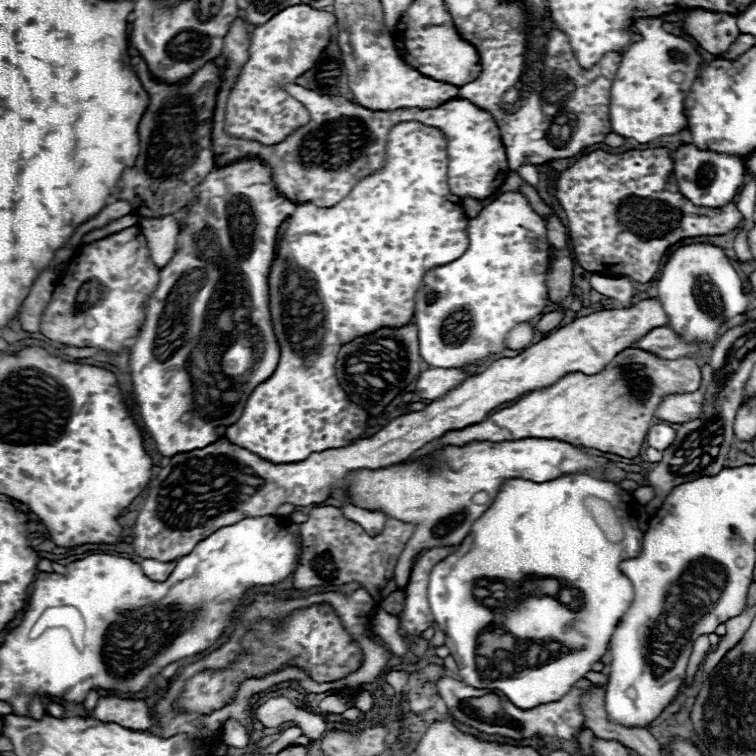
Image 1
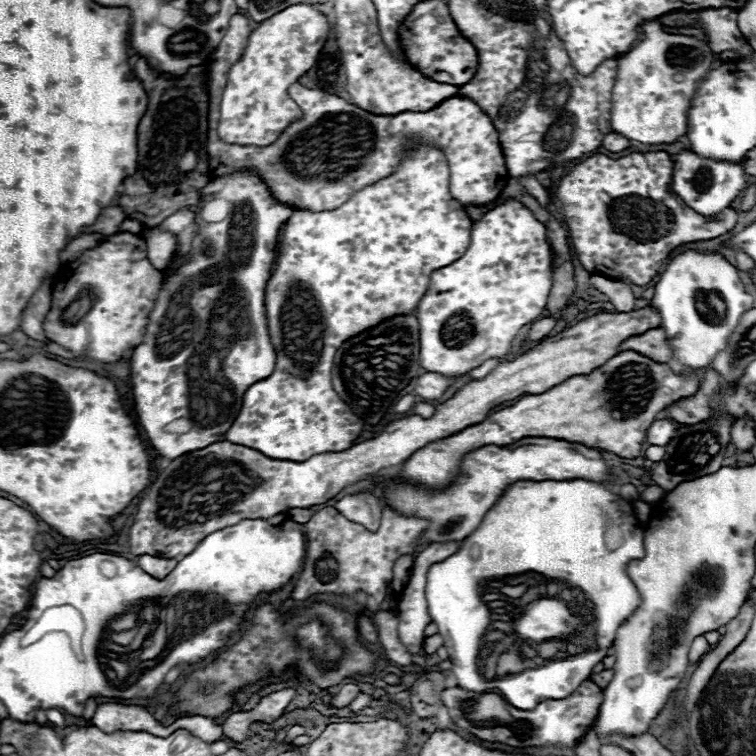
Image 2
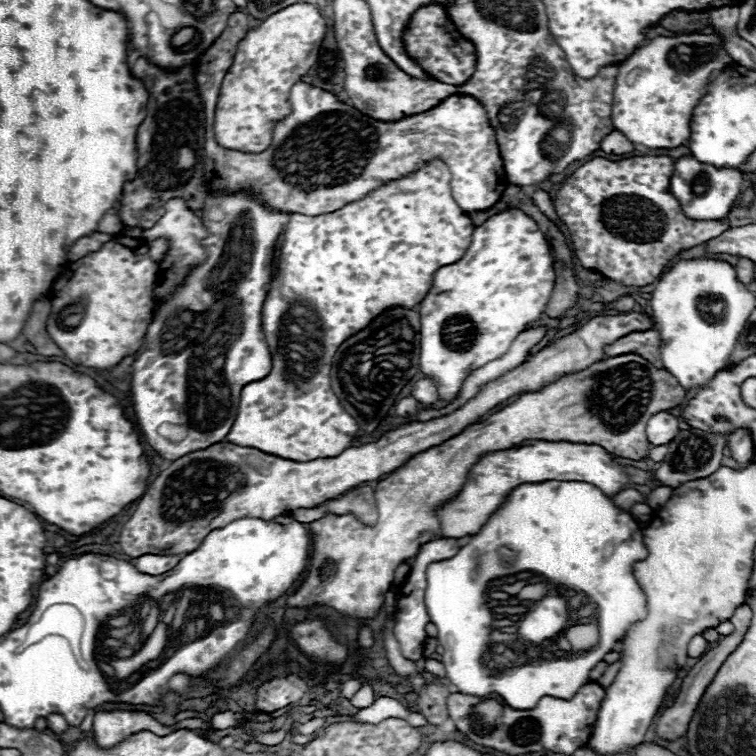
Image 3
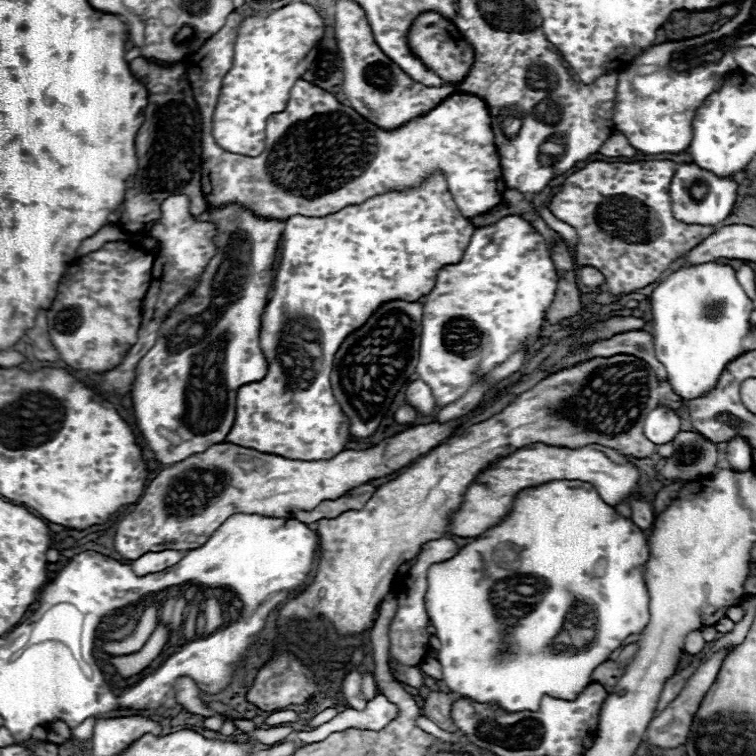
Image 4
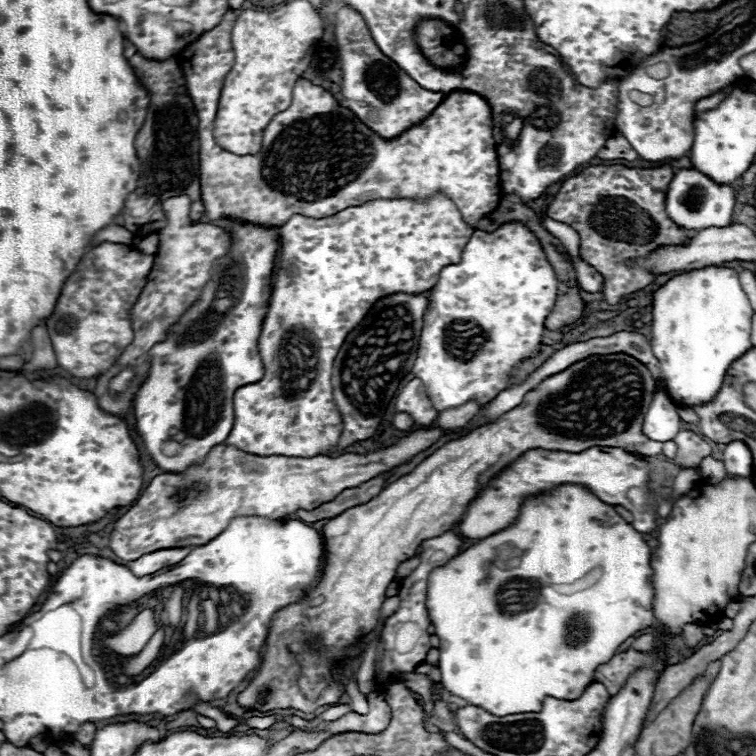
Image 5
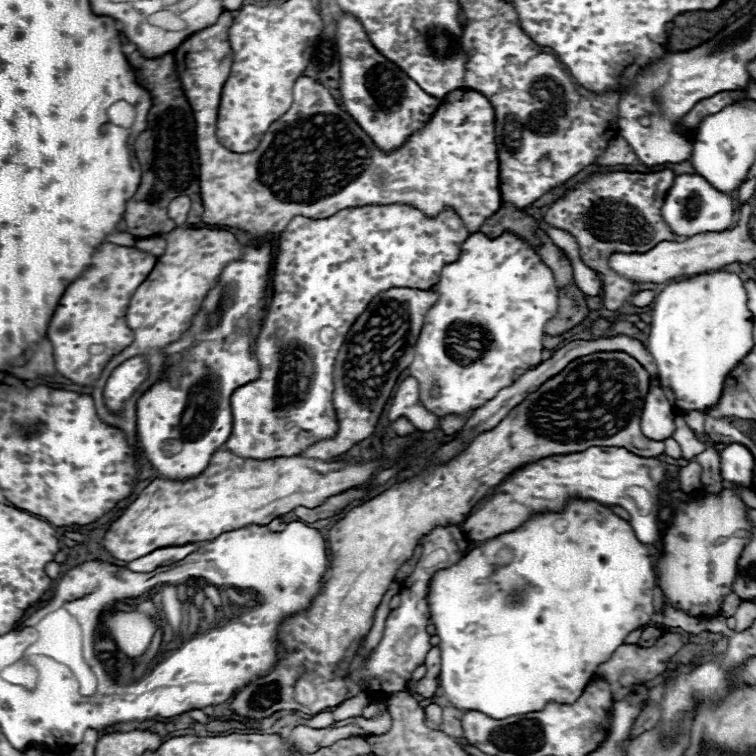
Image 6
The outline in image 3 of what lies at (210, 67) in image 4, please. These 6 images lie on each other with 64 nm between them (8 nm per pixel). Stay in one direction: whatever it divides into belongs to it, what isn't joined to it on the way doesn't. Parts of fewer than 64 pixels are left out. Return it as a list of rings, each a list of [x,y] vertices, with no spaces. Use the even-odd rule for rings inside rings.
[[[242,12],[230,14],[230,20],[226,22],[226,28],[218,40],[192,64],[196,74],[196,88],[200,94],[200,100],[204,104],[206,114],[206,140],[204,140],[204,176],[206,176],[206,188],[210,192],[246,192],[252,194],[256,200],[260,200],[266,208],[284,212],[284,214],[306,214],[306,216],[320,216],[328,212],[336,212],[344,208],[346,204],[354,200],[362,200],[362,196],[370,194],[374,188],[380,188],[382,184],[388,184],[390,180],[400,180],[402,176],[408,176],[410,172],[418,172],[422,164],[428,164],[430,160],[442,160],[452,170],[450,188],[454,194],[456,204],[466,212],[478,212],[494,206],[502,192],[506,190],[506,174],[500,158],[500,150],[496,144],[496,132],[490,126],[490,120],[486,116],[486,110],[478,100],[472,96],[454,94],[442,100],[442,104],[434,106],[430,112],[406,116],[398,122],[378,122],[356,110],[354,106],[348,106],[340,102],[334,94],[308,86],[306,82],[294,84],[294,104],[292,104],[292,120],[280,120],[274,124],[272,130],[272,146],[260,154],[246,154],[238,150],[226,150],[222,148],[214,138],[214,110],[218,102],[218,92],[224,80],[224,74],[232,66],[236,46],[244,38],[248,30],[248,16]]]

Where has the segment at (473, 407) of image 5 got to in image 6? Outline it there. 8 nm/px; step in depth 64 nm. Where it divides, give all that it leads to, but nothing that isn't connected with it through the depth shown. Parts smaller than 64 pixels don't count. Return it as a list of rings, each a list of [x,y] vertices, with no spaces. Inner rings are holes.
[[[468,412],[466,416],[444,416],[442,422],[440,422],[440,428],[444,430],[446,435],[454,435],[460,428],[462,424],[472,416],[472,412]]]

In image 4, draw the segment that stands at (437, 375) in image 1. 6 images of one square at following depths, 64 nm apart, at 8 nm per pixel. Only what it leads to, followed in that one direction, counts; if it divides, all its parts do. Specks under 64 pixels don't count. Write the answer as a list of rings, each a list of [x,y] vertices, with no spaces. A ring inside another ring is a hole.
[[[414,380],[410,382],[410,386],[406,388],[406,394],[404,394],[404,402],[410,404],[412,408],[416,408],[422,416],[430,418],[434,416],[434,396],[432,396],[432,390],[422,382],[422,380]]]

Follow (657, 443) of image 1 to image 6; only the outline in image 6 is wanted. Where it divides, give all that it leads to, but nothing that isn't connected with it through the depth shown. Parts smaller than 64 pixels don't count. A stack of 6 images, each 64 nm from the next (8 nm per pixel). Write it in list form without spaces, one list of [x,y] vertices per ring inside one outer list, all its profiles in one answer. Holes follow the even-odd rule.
[[[652,382],[646,394],[646,404],[640,420],[642,434],[652,440],[666,440],[674,432],[674,418],[676,414],[670,402],[664,398],[662,388],[656,382]]]

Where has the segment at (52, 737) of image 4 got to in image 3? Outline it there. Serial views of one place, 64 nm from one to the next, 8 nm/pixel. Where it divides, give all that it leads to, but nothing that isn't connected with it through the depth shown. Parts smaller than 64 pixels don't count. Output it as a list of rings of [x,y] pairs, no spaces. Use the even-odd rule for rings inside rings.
[[[50,714],[47,718],[47,727],[56,735],[62,735],[68,728],[65,718],[59,714]]]

